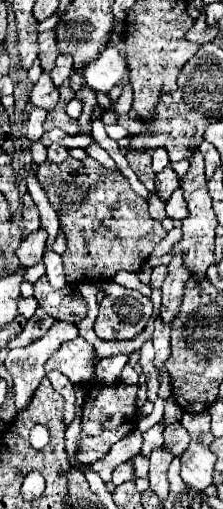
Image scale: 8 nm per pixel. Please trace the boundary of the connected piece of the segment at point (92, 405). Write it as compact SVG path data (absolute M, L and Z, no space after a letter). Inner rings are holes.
M123 382L111 384L111 386L97 384L89 392L85 406L83 406L83 432L81 432L83 438L81 438L81 448L79 448L79 460L83 464L93 464L93 462L101 460L117 440L121 440L123 436L133 432L135 410L137 410L135 400L137 400L137 386L127 386Z

